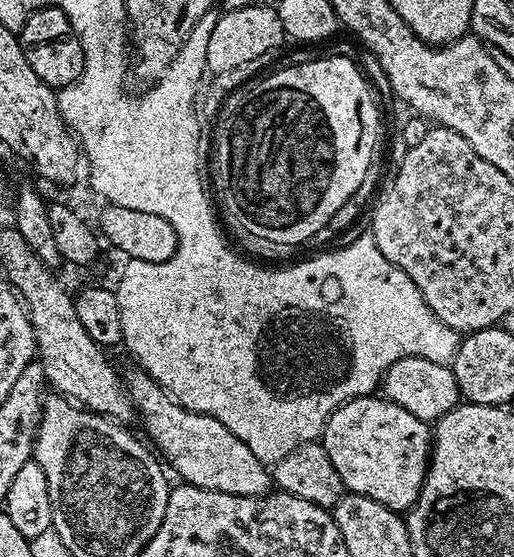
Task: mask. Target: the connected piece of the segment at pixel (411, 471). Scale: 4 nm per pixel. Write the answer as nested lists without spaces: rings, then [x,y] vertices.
[[[384,396],[351,398],[332,412],[322,429],[320,441],[324,452],[328,452],[328,460],[332,460],[336,472],[340,472],[342,485],[349,493],[371,498],[376,500],[376,504],[384,504],[384,508],[399,512],[409,511],[418,501],[432,449],[432,430],[424,420],[412,416],[412,412],[404,412],[400,404],[389,402]]]

